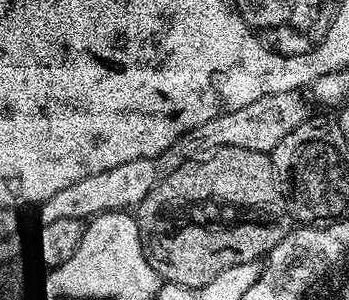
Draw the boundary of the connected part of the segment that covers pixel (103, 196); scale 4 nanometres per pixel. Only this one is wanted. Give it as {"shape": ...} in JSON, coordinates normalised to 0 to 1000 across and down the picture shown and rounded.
{"shape":[[[851,303],[765,313],[696,360],[636,377],[533,437],[487,493],[447,523],[398,527],[223,600],[115,680],[103,707],[115,747],[129,753],[183,730],[223,730],[241,740],[318,700],[347,703],[393,690],[490,577],[539,543],[596,533],[616,503],[639,490],[713,493],[719,503],[774,513],[808,473],[811,457],[880,403],[885,380],[862,320]]]}

